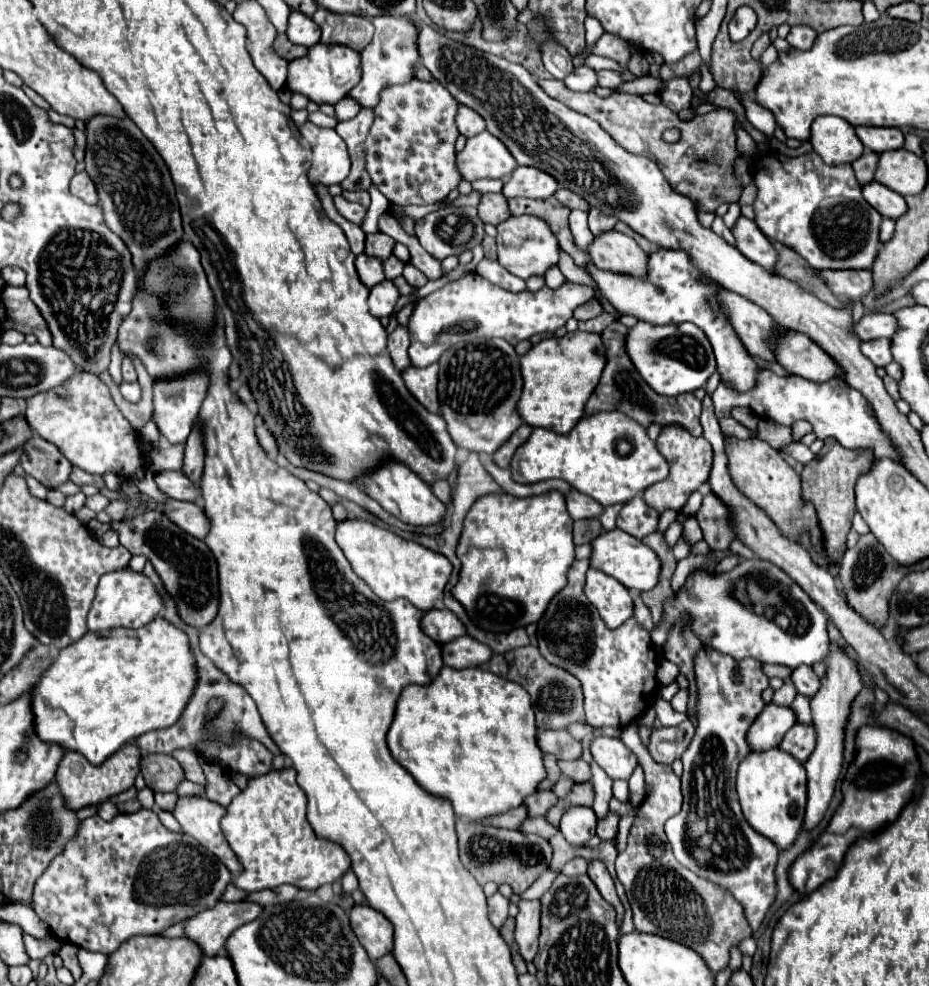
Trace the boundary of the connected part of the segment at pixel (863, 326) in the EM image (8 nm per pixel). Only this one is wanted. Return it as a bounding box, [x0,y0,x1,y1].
[852,313,898,341]

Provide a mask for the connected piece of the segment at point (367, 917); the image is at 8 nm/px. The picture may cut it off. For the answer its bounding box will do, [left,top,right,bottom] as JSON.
[350,903,392,961]

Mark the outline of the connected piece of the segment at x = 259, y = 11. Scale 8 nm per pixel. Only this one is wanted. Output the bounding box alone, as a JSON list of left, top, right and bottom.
[234,1,288,91]

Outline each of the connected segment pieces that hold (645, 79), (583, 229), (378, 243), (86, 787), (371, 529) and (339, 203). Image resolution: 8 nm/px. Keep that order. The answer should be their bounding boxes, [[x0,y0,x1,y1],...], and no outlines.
[[616,74,663,96],[570,209,594,251],[364,233,396,259],[54,743,140,811],[336,519,452,611],[334,197,366,225]]

